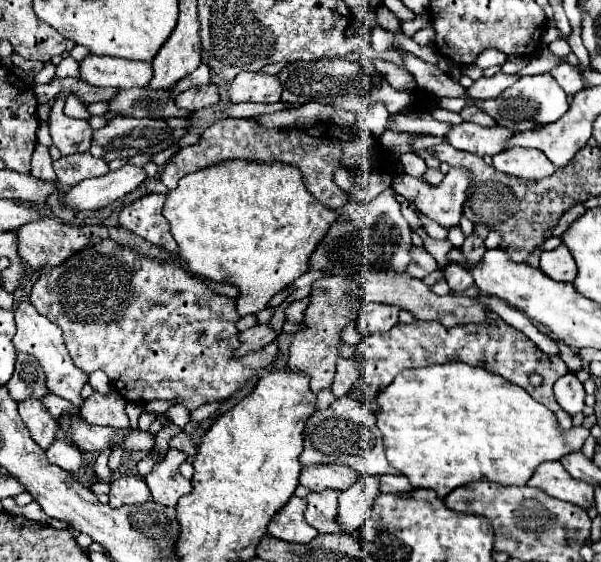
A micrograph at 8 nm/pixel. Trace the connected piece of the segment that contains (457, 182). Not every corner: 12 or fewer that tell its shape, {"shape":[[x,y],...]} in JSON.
{"shape":[[450,170],[438,186],[394,178],[396,194],[446,230],[460,224],[470,174]]}

